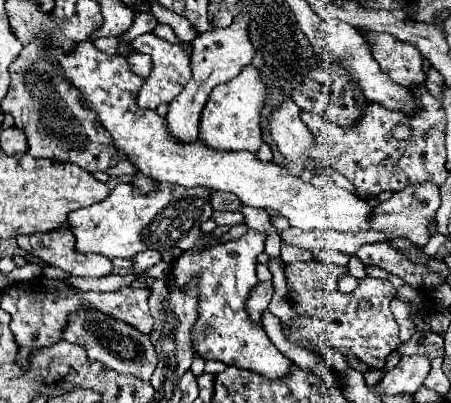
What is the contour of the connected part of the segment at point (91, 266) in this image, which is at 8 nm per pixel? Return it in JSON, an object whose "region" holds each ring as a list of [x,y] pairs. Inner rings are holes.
{"region":[[[62,228],[46,234],[18,234],[16,240],[26,252],[76,276],[106,276],[112,272],[108,258],[100,254],[78,254],[78,250],[74,250],[72,230]]]}

